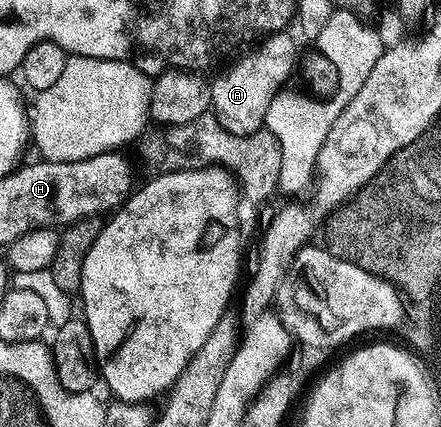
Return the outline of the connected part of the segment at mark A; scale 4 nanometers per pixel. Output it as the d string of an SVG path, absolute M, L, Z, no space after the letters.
M289 32L274 33L271 40L263 40L256 48L249 50L242 59L237 58L234 64L228 71L213 78L210 88L211 112L214 113L218 123L230 134L236 136L248 136L253 134L265 124L268 106L275 95L281 92L281 89L289 82L291 73L293 72L293 63L296 54L294 50L298 46L297 40L289 37Z

